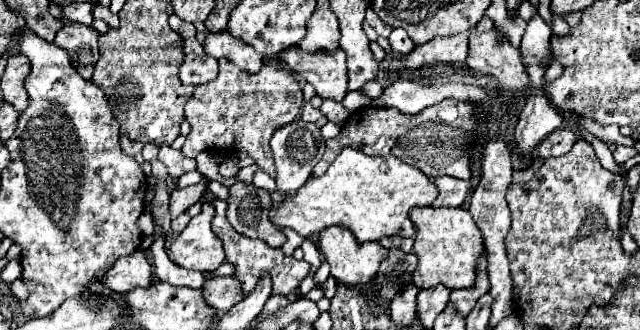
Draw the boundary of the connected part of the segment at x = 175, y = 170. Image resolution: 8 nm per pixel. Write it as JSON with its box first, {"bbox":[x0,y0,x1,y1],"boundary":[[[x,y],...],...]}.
{"bbox":[157,145,197,177],"boundary":[[[163,145],[157,157],[159,157],[159,161],[165,163],[165,167],[167,167],[167,171],[169,171],[171,177],[179,177],[179,175],[183,175],[185,171],[193,171],[195,165],[197,165],[195,159],[185,157],[181,151],[171,149],[169,145]]]}

